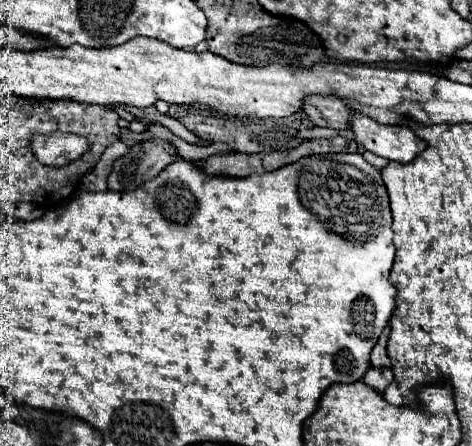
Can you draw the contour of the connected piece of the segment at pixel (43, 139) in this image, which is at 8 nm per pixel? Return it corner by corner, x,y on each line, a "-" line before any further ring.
40,134
32,140
32,150
36,158
48,166
66,166
68,162
80,158
86,152
86,148
88,148
88,142
86,138
80,138
80,136

